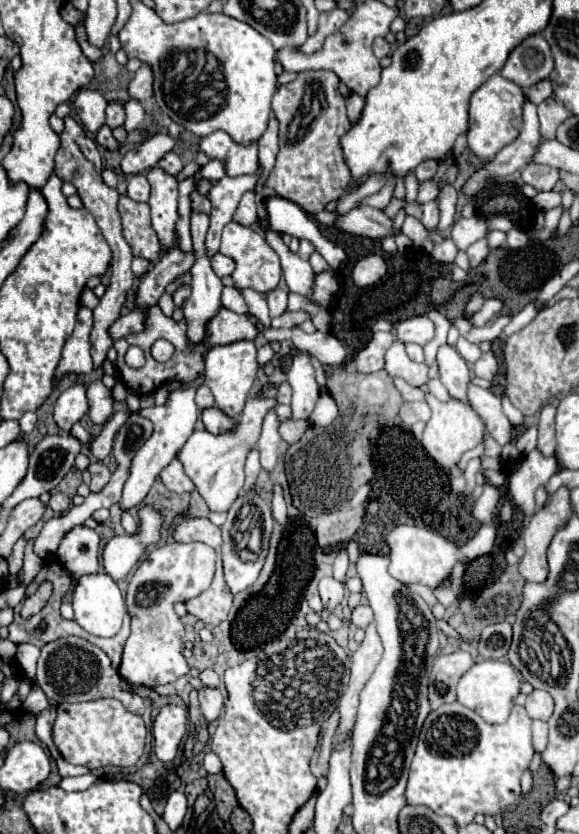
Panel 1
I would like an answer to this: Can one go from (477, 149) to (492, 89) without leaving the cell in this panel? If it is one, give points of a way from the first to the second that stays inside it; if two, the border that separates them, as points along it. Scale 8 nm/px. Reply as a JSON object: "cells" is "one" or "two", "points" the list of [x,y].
{"cells":"one","points":[[484,117]]}

